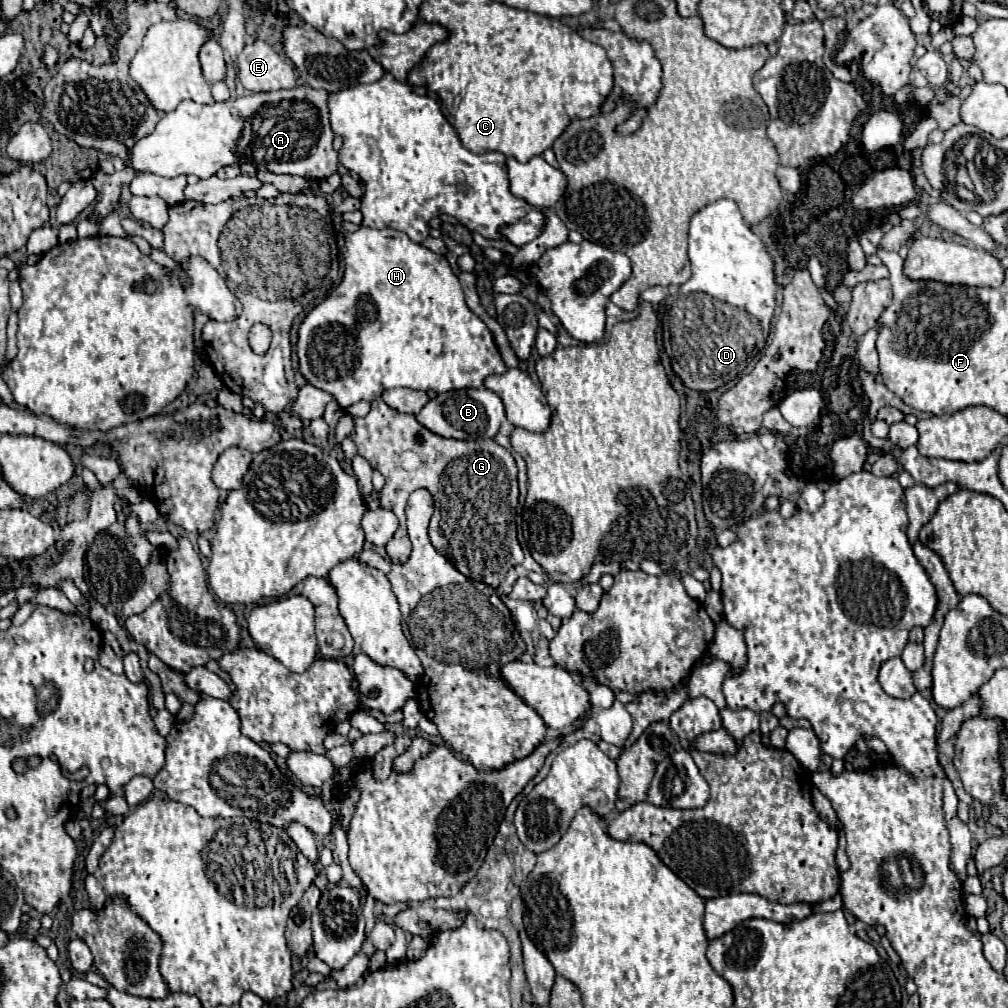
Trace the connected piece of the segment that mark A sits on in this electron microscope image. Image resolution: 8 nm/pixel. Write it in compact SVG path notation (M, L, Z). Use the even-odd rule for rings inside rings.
M308 84L296 86L290 90L278 92L258 92L240 98L230 98L226 102L214 102L210 106L194 104L192 100L184 100L174 112L168 112L160 118L154 132L136 140L132 148L128 148L128 158L114 156L114 168L134 168L136 172L150 172L164 178L176 178L182 174L194 174L198 178L214 176L222 166L228 164L254 164L264 166L276 174L296 174L306 180L322 180L332 176L338 170L338 154L332 150L334 132L328 122L328 106L326 92L314 90Z

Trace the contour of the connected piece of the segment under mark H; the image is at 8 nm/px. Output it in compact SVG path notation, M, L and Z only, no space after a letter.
M360 226L356 232L346 234L344 250L346 270L342 282L336 286L332 296L306 314L298 328L296 342L300 374L308 384L332 394L340 408L346 410L360 400L372 402L380 398L384 390L400 386L424 392L434 390L438 394L480 388L486 376L502 374L506 370L492 332L464 304L460 282L442 254L412 242L404 232L392 228L374 230L368 226Z

